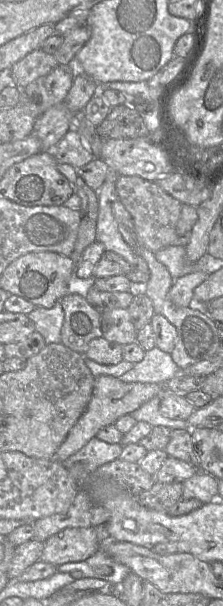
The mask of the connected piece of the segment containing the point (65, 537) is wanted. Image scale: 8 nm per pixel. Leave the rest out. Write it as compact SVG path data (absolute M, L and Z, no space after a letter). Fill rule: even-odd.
M95 527L66 528L44 542L40 560L59 566L85 561L98 550Z

